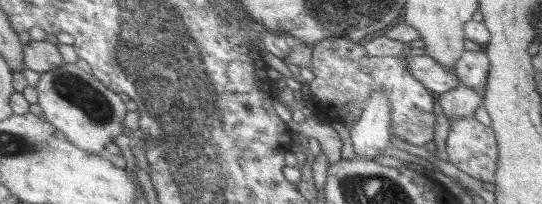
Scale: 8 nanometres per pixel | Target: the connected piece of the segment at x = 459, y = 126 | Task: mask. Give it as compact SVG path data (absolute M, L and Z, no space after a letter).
M474 115L452 120L448 139L446 140L448 160L467 176L476 178L482 183L494 183L497 170L498 148L495 134L491 127L485 126Z

